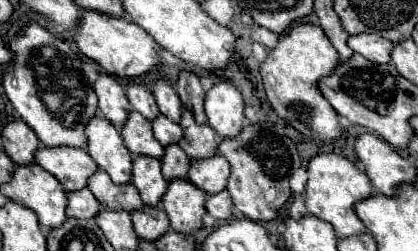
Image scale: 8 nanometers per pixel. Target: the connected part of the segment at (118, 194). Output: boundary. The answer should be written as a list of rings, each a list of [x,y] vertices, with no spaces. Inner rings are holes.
[[[97,170],[95,176],[89,178],[89,190],[105,208],[111,208],[111,210],[135,212],[135,210],[145,208],[135,186],[131,184],[117,186],[111,182],[111,178],[103,170]]]

